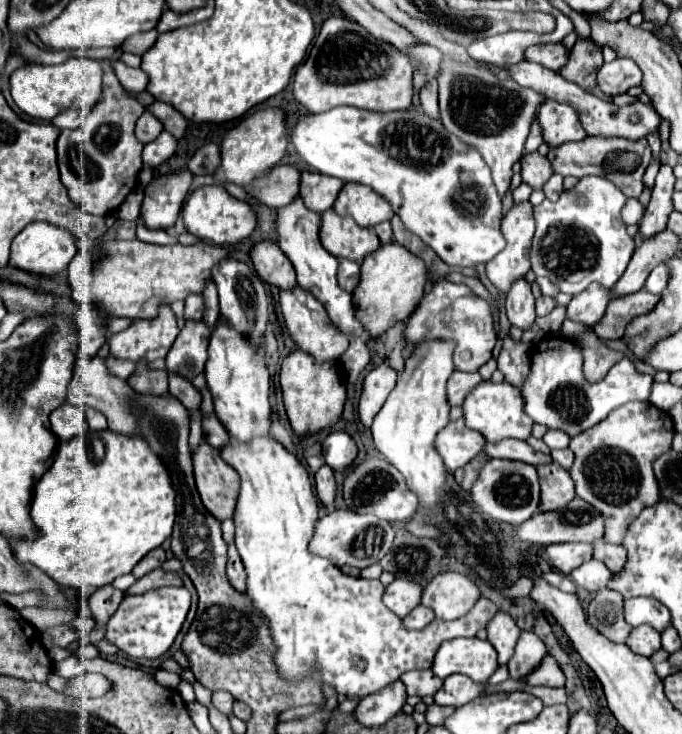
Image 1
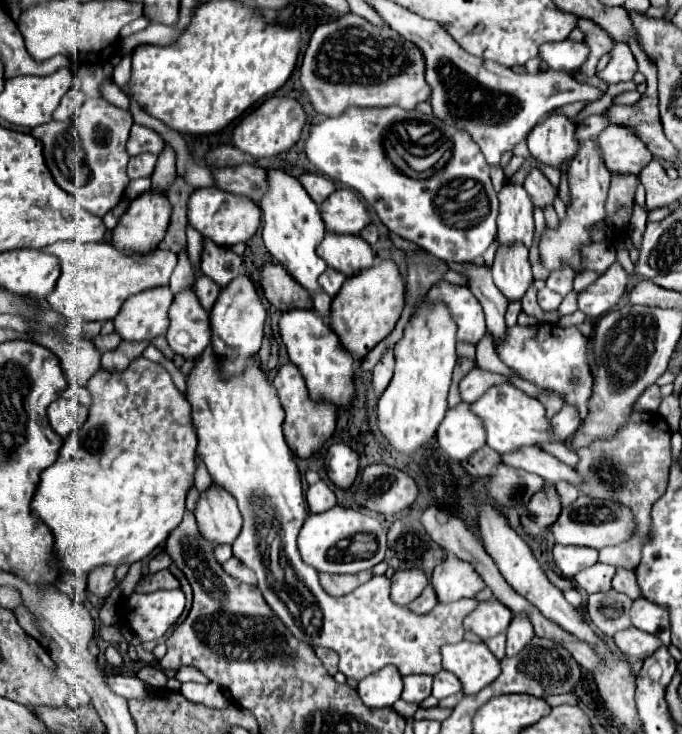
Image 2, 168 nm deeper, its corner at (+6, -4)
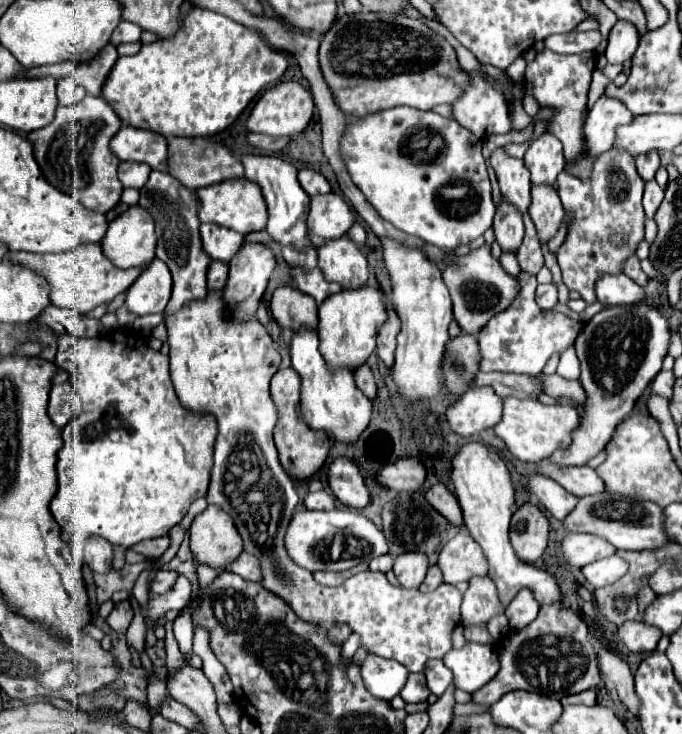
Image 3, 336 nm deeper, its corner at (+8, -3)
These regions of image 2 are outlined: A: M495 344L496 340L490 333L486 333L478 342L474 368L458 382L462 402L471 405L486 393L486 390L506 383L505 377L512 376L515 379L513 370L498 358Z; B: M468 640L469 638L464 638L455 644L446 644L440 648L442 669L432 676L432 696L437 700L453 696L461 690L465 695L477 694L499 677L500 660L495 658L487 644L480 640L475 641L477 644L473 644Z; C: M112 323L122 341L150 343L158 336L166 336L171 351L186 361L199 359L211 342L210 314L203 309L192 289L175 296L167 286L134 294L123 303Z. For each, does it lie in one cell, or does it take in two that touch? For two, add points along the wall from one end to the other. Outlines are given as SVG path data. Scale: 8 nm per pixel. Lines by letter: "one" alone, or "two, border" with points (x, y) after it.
A: two, border (475, 365), (494, 373), (500, 373), (504, 377)
B: two, border (442, 669), (450, 671), (460, 682), (462, 689)
C: two, border (174, 296), (167, 311), (169, 323), (166, 335)

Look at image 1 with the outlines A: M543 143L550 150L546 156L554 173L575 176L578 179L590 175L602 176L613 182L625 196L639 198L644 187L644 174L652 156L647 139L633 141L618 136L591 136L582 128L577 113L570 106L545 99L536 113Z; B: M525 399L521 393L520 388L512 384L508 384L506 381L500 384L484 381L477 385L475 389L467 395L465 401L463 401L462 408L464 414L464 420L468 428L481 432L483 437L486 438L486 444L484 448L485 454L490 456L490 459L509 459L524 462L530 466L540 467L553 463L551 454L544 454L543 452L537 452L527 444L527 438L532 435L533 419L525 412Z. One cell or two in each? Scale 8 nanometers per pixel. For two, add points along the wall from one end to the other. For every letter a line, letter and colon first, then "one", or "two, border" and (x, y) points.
A: two, border (588, 135), (582, 139), (568, 141), (550, 148)
B: two, border (525, 441), (508, 437), (486, 443)

